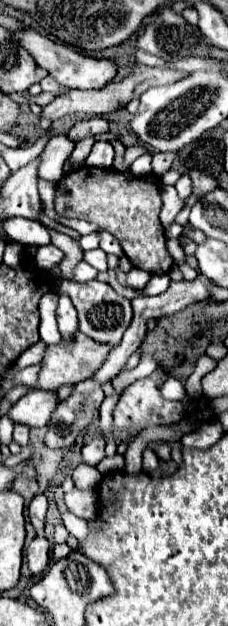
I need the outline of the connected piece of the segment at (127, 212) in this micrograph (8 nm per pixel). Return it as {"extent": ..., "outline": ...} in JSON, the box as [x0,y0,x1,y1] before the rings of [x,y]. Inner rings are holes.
{"extent":[55,166,173,274],"outline":[[[81,166],[59,182],[55,194],[55,210],[59,216],[79,218],[97,224],[111,232],[135,268],[149,274],[163,274],[173,266],[173,258],[165,248],[165,234],[159,222],[161,190],[153,176],[127,180],[115,168],[89,168]]]}

